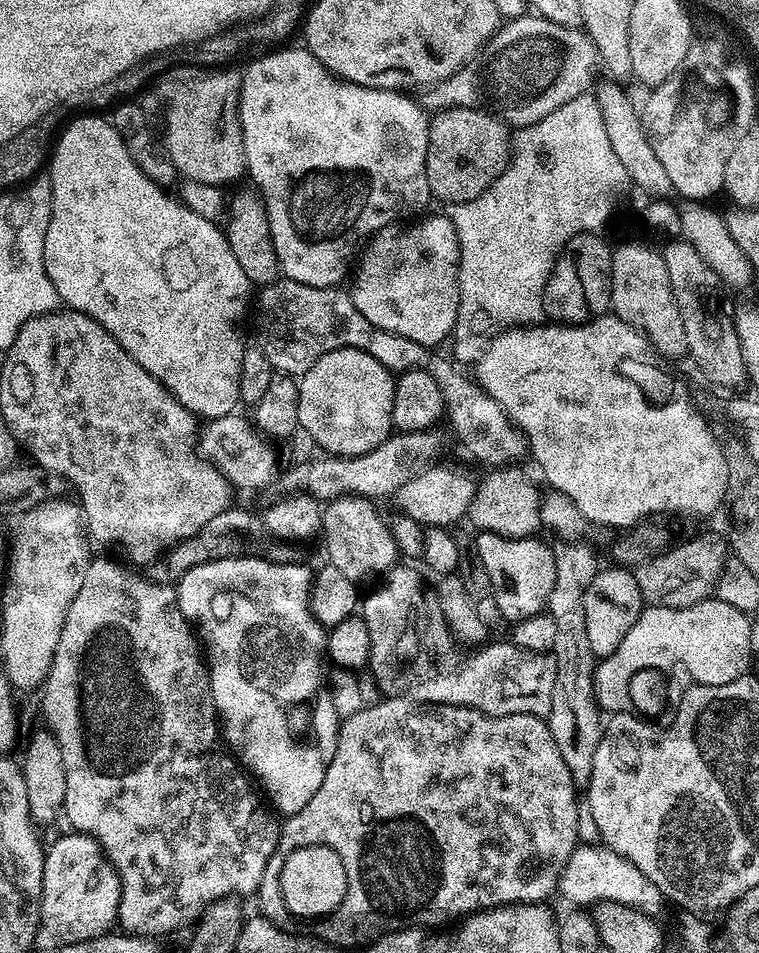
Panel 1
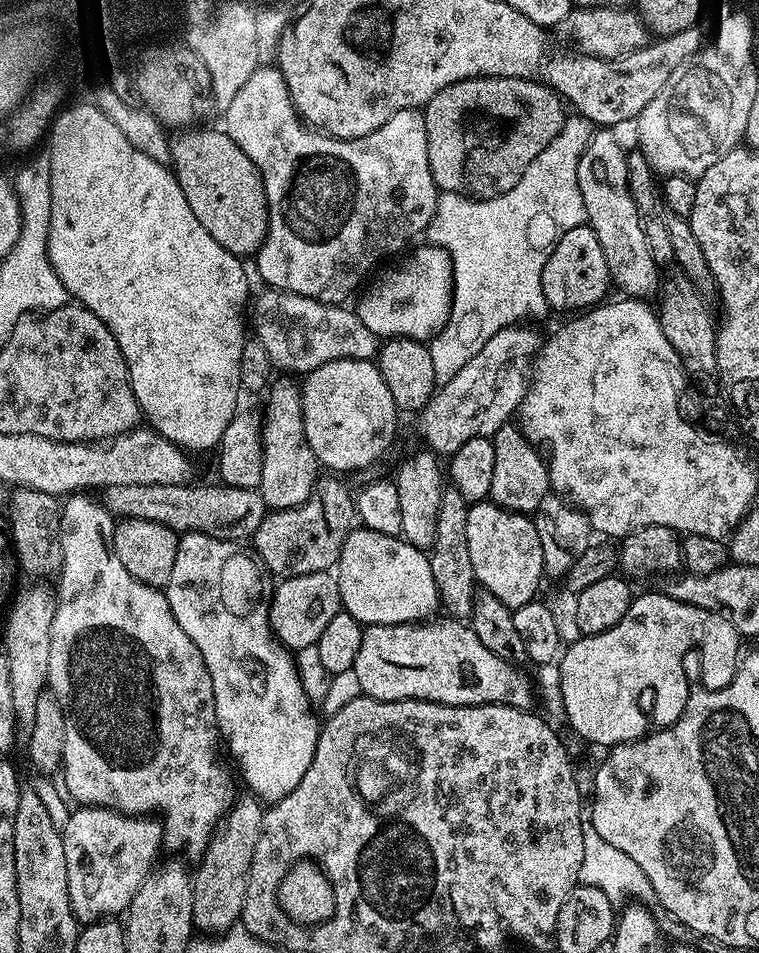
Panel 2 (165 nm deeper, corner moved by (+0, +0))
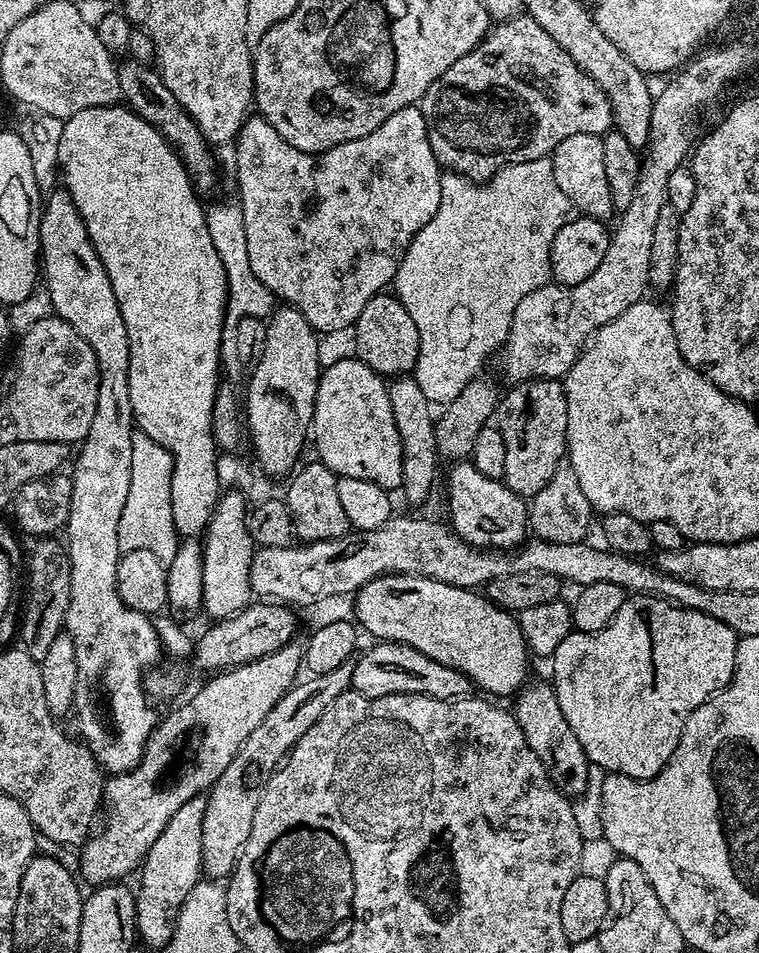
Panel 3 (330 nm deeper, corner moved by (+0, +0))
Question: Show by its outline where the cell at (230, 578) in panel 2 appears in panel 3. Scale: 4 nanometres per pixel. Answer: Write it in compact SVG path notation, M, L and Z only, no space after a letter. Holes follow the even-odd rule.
M119 103L104 106L94 106L92 109L79 110L68 120L64 121L62 130L62 142L58 145L58 172L62 177L63 187L70 194L74 206L78 208L78 214L82 216L82 222L86 226L86 234L90 234L90 242L110 278L110 286L114 288L114 298L118 300L118 310L122 312L122 322L126 326L126 334L130 342L130 406L135 427L145 432L158 446L162 446L172 455L172 477L170 478L170 510L174 518L177 537L183 538L177 543L176 552L171 560L167 561L168 577L166 578L166 594L168 595L168 608L173 613L201 611L202 605L202 555L201 537L207 528L210 518L216 509L216 502L222 495L222 485L219 482L218 471L215 469L218 449L216 439L212 436L212 411L216 401L216 393L222 387L222 371L220 358L220 343L224 330L225 308L228 300L228 286L226 270L223 269L222 260L214 250L209 231L207 230L207 218L205 205L200 205L201 197L193 187L192 179L184 168L180 156L168 139L163 136L150 122L146 122L131 108L121 106Z

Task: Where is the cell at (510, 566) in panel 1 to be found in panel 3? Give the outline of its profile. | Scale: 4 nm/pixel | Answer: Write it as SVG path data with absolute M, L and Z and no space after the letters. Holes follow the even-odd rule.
M456 462L449 468L448 510L450 527L457 536L485 550L515 550L525 543L530 532L525 497L514 494L503 480L486 478L470 462Z

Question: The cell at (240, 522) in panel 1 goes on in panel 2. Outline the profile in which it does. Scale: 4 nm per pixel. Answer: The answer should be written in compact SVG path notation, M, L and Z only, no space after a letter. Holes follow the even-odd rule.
M328 474L325 480L324 477L317 479L310 498L302 502L302 506L269 511L262 526L258 526L250 544L273 577L327 572L339 561L342 546L357 519L353 493L348 493L347 486L340 480L343 479L336 474Z

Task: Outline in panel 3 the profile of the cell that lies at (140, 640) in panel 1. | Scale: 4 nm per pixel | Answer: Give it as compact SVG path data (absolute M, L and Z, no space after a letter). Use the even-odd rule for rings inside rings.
M53 190L43 201L40 210L40 258L42 284L52 303L53 313L70 322L70 326L86 338L98 362L98 406L94 406L94 422L90 422L90 430L79 445L76 465L70 469L72 493L66 525L70 606L66 610L64 631L74 644L74 659L78 662L74 717L80 727L79 739L94 754L105 773L130 772L144 757L148 741L158 725L158 715L148 705L150 697L144 689L144 677L149 669L161 663L162 657L153 617L130 610L116 589L116 567L122 555L118 546L118 522L122 522L122 506L126 506L126 494L130 494L130 442L134 431L130 406L130 342L110 278L90 242L90 234L86 234L82 216L66 190Z

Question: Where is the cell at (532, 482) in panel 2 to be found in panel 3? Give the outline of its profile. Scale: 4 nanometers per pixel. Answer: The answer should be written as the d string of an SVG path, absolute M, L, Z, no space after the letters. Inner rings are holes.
M525 380L511 385L508 393L499 397L494 413L495 427L506 442L506 470L503 482L514 494L531 498L554 478L566 456L566 394L560 380Z

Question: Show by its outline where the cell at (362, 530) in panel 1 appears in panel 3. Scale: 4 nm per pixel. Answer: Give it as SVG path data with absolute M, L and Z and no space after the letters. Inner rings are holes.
M391 572L385 576L375 576L370 582L366 582L361 588L354 593L354 601L356 600L356 616L354 620L361 629L364 628L370 635L376 636L377 641L383 642L393 640L395 644L405 644L414 650L418 650L422 654L426 654L430 658L434 658L434 662L442 662L446 666L450 666L454 670L458 670L462 674L466 674L468 679L472 681L477 689L481 688L481 693L487 694L492 698L500 698L496 696L515 697L516 693L524 687L529 679L528 660L530 661L530 653L526 642L522 638L522 630L520 629L520 621L508 609L500 607L498 604L492 603L487 595L481 594L479 591L471 588L459 588L458 586L450 586L446 582L438 582L434 578L426 578L425 576L415 576L414 574L406 574L405 572Z

